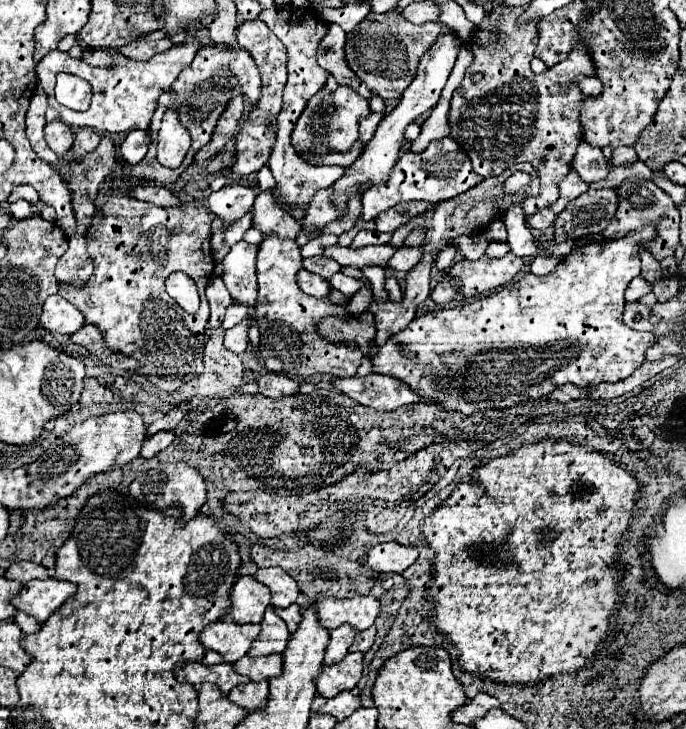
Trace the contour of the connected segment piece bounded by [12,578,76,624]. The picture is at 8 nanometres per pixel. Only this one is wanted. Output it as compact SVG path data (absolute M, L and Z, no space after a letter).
M56 578L32 580L24 584L22 590L12 598L12 606L32 614L42 624L66 602L66 598L74 596L74 592L76 586L72 582L60 582Z

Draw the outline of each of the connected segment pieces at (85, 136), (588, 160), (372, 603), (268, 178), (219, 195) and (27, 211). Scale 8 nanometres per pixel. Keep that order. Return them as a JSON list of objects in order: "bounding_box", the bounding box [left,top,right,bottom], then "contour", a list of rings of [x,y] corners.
[{"bounding_box":[74,128,101,154],"contour":[[[83,128],[76,134],[76,140],[74,140],[74,150],[76,154],[84,154],[84,152],[90,152],[98,146],[101,137],[91,128]]]},{"bounding_box":[572,141,608,182],"contour":[[[582,141],[577,147],[575,160],[573,159],[572,168],[578,172],[584,182],[596,182],[606,178],[608,171],[608,162],[604,157],[602,150],[592,147],[585,141]]]},{"bounding_box":[316,596,380,630],"contour":[[[354,596],[348,600],[324,598],[316,602],[320,624],[328,630],[334,630],[342,624],[350,624],[356,630],[366,630],[374,624],[380,602],[374,596]]]},{"bounding_box":[258,166,276,194],"contour":[[[264,166],[260,172],[258,172],[258,188],[260,190],[270,190],[272,194],[276,192],[276,182],[274,182],[274,176],[270,174],[270,168],[268,166]]]},{"bounding_box":[208,186,256,226],"contour":[[[224,186],[218,192],[212,192],[208,198],[208,210],[230,226],[230,222],[242,218],[248,210],[252,210],[252,202],[256,198],[256,188],[250,186]]]},{"bounding_box":[10,200,32,220],"contour":[[[16,200],[14,204],[10,204],[10,214],[12,214],[16,220],[28,218],[28,216],[32,216],[32,206],[30,206],[26,200]]]}]

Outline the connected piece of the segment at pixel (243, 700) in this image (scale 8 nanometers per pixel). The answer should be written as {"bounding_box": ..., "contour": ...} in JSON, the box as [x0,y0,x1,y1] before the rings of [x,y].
{"bounding_box":[230,682,268,710],"contour":[[[248,682],[240,684],[234,690],[230,690],[230,702],[246,708],[246,710],[258,710],[264,708],[268,702],[268,682]]]}

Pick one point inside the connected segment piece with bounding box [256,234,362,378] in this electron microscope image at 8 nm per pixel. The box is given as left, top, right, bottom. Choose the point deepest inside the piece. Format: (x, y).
(287, 317)

